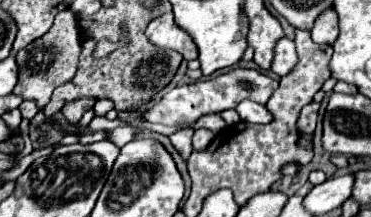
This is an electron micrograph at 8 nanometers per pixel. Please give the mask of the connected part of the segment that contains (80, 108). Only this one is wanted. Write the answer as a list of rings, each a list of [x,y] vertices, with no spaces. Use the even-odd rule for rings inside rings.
[[[88,97],[88,99],[76,99],[76,101],[66,103],[64,109],[62,109],[62,113],[64,113],[64,117],[66,117],[66,121],[68,121],[70,125],[76,125],[76,123],[82,119],[82,115],[84,115],[88,109],[94,107],[94,103],[96,103],[96,101],[94,101],[92,97]]]

